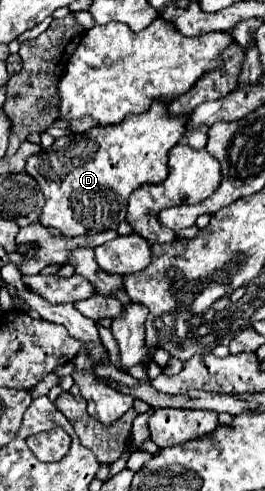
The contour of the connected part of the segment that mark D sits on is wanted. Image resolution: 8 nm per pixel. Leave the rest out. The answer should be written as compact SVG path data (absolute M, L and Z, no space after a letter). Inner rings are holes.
M154 101L150 111L142 115L128 115L118 125L58 137L50 149L30 157L26 173L38 181L46 197L40 223L58 229L66 237L118 229L126 219L130 193L140 185L162 183L168 177L168 151L184 135L186 117L170 117L166 107L164 101ZM84 145L98 147L88 149Z

